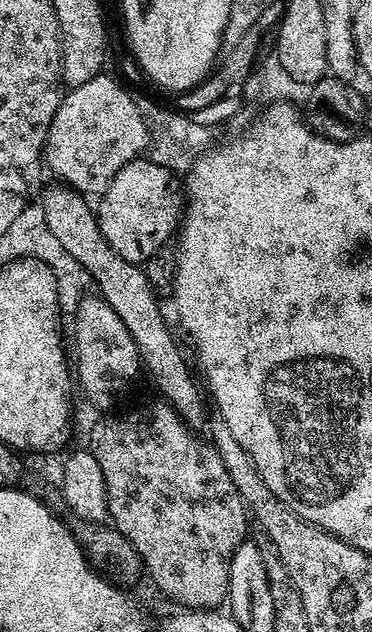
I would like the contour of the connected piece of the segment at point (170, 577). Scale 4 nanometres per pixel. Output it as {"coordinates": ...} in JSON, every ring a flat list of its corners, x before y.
{"coordinates":[[156,400,153,406,144,406,141,410,132,410,129,414,120,414,117,418,104,418,92,426,92,443,90,449,102,468,102,480,106,484,108,497,108,517,111,525,119,530,121,536,130,540,130,544,138,552,146,574,152,577,152,582,168,598,177,602,177,607,189,610,214,610,225,605,230,584,230,560,234,552,245,541,244,529,250,526,250,515,244,505,242,496,238,496,238,488,234,488,234,480,222,464,222,456,212,447,211,441,200,439,201,435,191,430,180,418,179,412,163,400]]}

